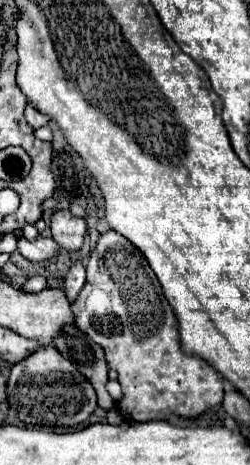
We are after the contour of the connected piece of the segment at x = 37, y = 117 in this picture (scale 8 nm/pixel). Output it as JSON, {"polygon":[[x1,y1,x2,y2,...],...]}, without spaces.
{"polygon":[[26,106,26,120,28,120,28,124,30,126,34,126,34,128,40,128,40,126,46,126,48,122,50,122,50,118,46,118,46,114,42,114,42,112,38,112,38,110,34,110,34,106]]}

